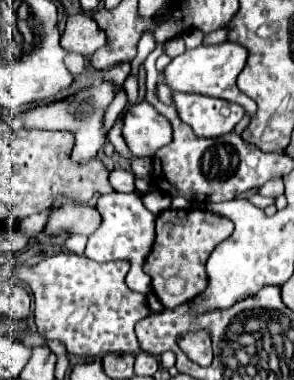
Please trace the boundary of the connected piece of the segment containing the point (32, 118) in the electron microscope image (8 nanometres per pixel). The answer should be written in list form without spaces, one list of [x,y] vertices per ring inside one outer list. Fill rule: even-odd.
[[[99,78],[93,86],[87,86],[87,88],[79,90],[77,94],[73,94],[65,100],[57,100],[57,102],[51,102],[51,104],[41,104],[41,106],[29,108],[27,112],[21,114],[23,128],[43,128],[43,130],[71,132],[75,136],[71,160],[75,160],[77,164],[85,164],[85,162],[97,158],[107,144],[107,136],[105,136],[105,130],[103,130],[103,118],[105,118],[107,106],[113,102],[117,90],[119,90],[119,86],[115,82]]]

